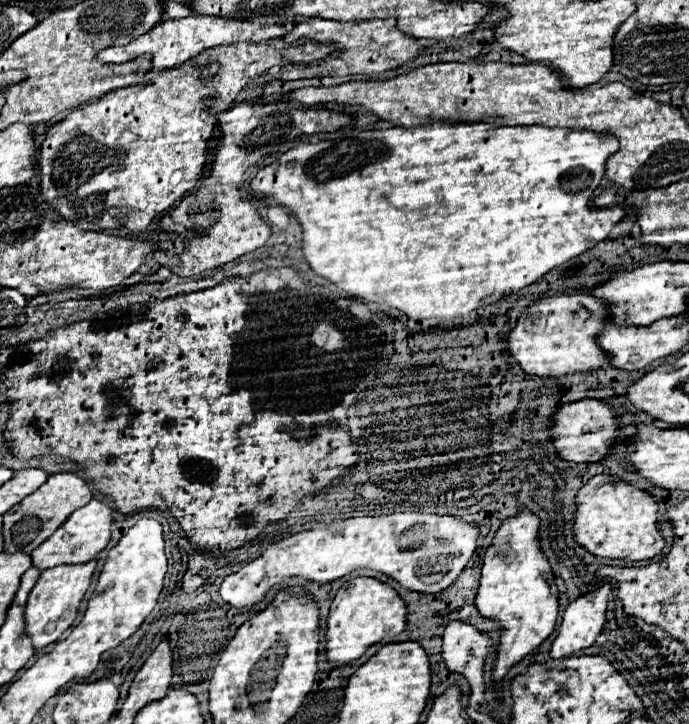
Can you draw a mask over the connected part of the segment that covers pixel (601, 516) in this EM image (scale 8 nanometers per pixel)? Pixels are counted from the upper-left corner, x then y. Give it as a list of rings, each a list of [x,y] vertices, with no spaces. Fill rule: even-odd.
[[[606,473],[594,475],[578,491],[576,505],[574,539],[598,557],[642,561],[656,557],[666,545],[658,529],[658,499],[624,479],[606,479]]]

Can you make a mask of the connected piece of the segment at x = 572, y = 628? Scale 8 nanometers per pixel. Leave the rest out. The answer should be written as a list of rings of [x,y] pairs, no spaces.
[[[603,583],[594,591],[580,595],[566,607],[558,637],[554,639],[550,651],[554,659],[570,657],[572,653],[582,651],[596,641],[606,621],[606,609],[612,590],[611,583]]]

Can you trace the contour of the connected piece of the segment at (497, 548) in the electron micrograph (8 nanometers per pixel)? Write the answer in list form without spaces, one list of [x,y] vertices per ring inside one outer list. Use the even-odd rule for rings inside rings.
[[[522,509],[520,513],[506,517],[496,531],[492,545],[486,549],[484,555],[484,565],[482,565],[482,577],[480,577],[480,587],[476,595],[476,607],[480,615],[498,619],[500,627],[504,629],[500,637],[500,647],[498,647],[498,657],[494,661],[494,681],[502,681],[506,671],[524,659],[532,649],[536,649],[552,631],[558,619],[558,587],[556,587],[556,577],[552,573],[552,565],[548,557],[542,551],[540,545],[540,519],[536,513],[530,509]]]

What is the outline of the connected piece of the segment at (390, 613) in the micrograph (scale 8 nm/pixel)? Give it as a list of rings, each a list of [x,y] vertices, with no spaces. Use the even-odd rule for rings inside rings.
[[[354,577],[346,581],[330,607],[328,631],[326,631],[326,653],[334,667],[350,663],[364,655],[374,643],[390,643],[398,633],[404,631],[408,605],[388,583],[374,577]]]

